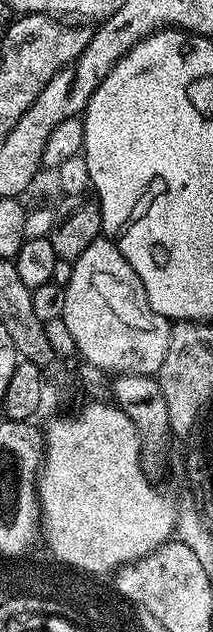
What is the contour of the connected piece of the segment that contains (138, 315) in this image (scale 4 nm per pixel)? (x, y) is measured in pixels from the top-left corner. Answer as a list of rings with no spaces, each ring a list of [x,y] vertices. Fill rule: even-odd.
[[[102,237],[91,241],[72,264],[60,322],[65,323],[65,331],[73,338],[81,359],[113,377],[156,376],[163,357],[167,357],[171,323],[151,309],[143,281],[127,265],[127,257],[119,253],[112,239]]]

